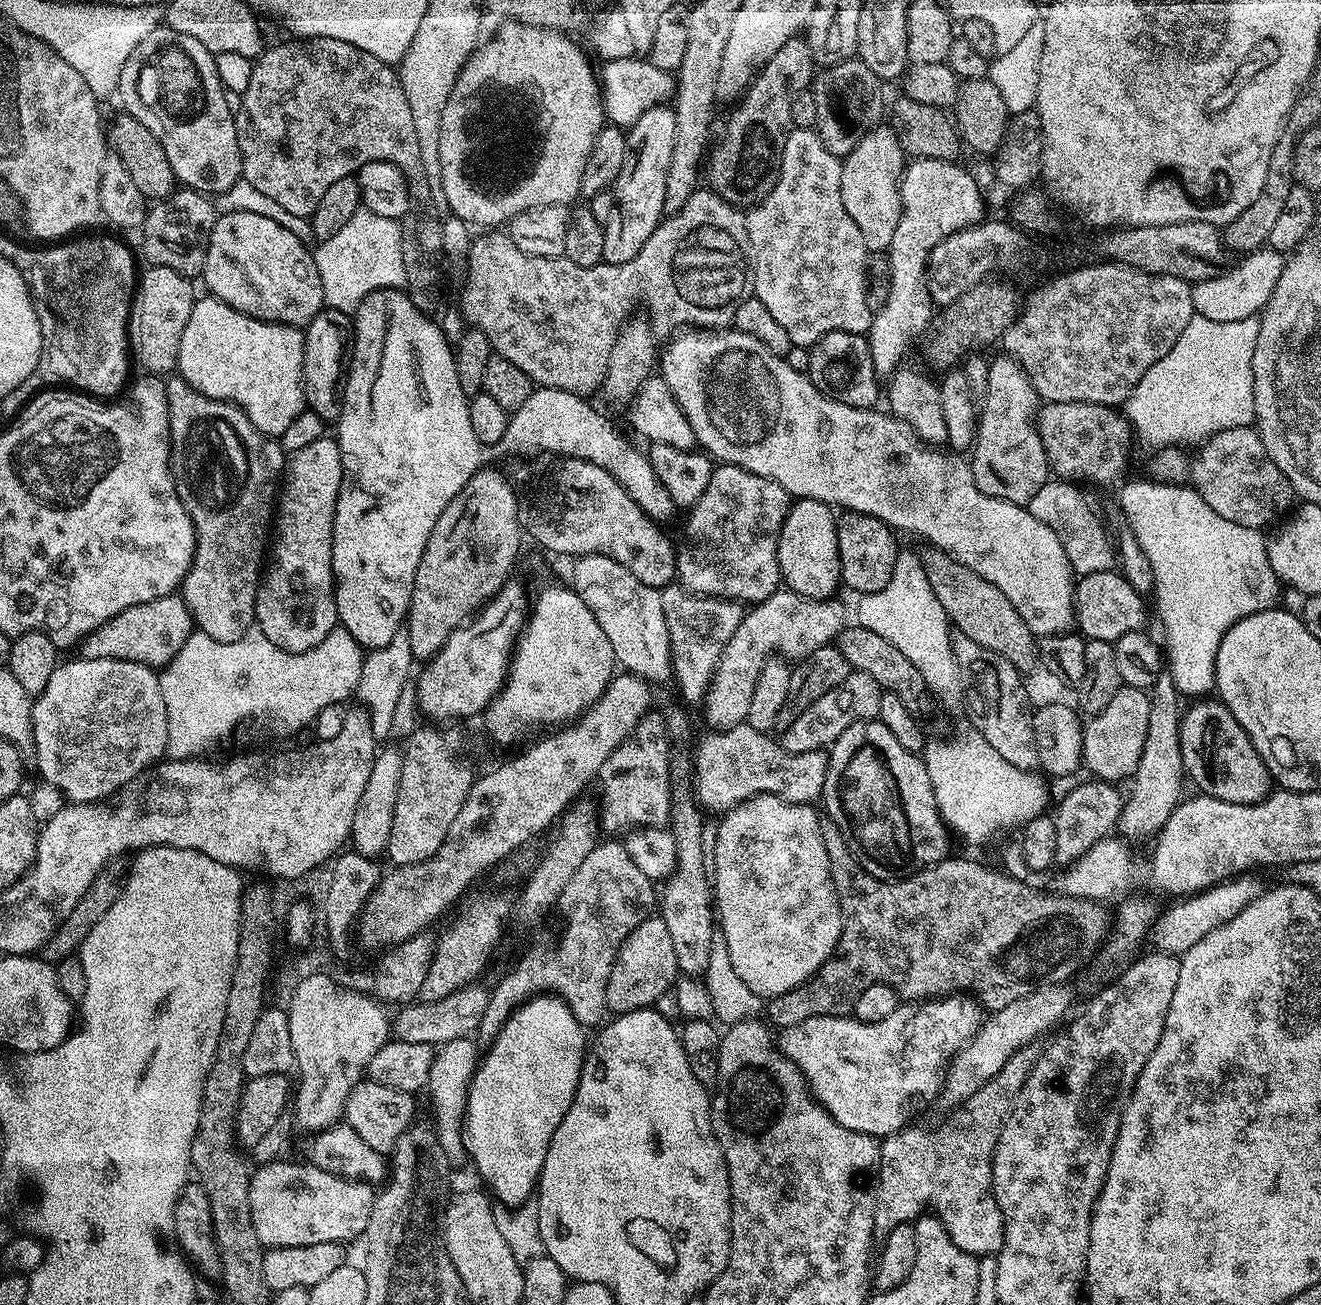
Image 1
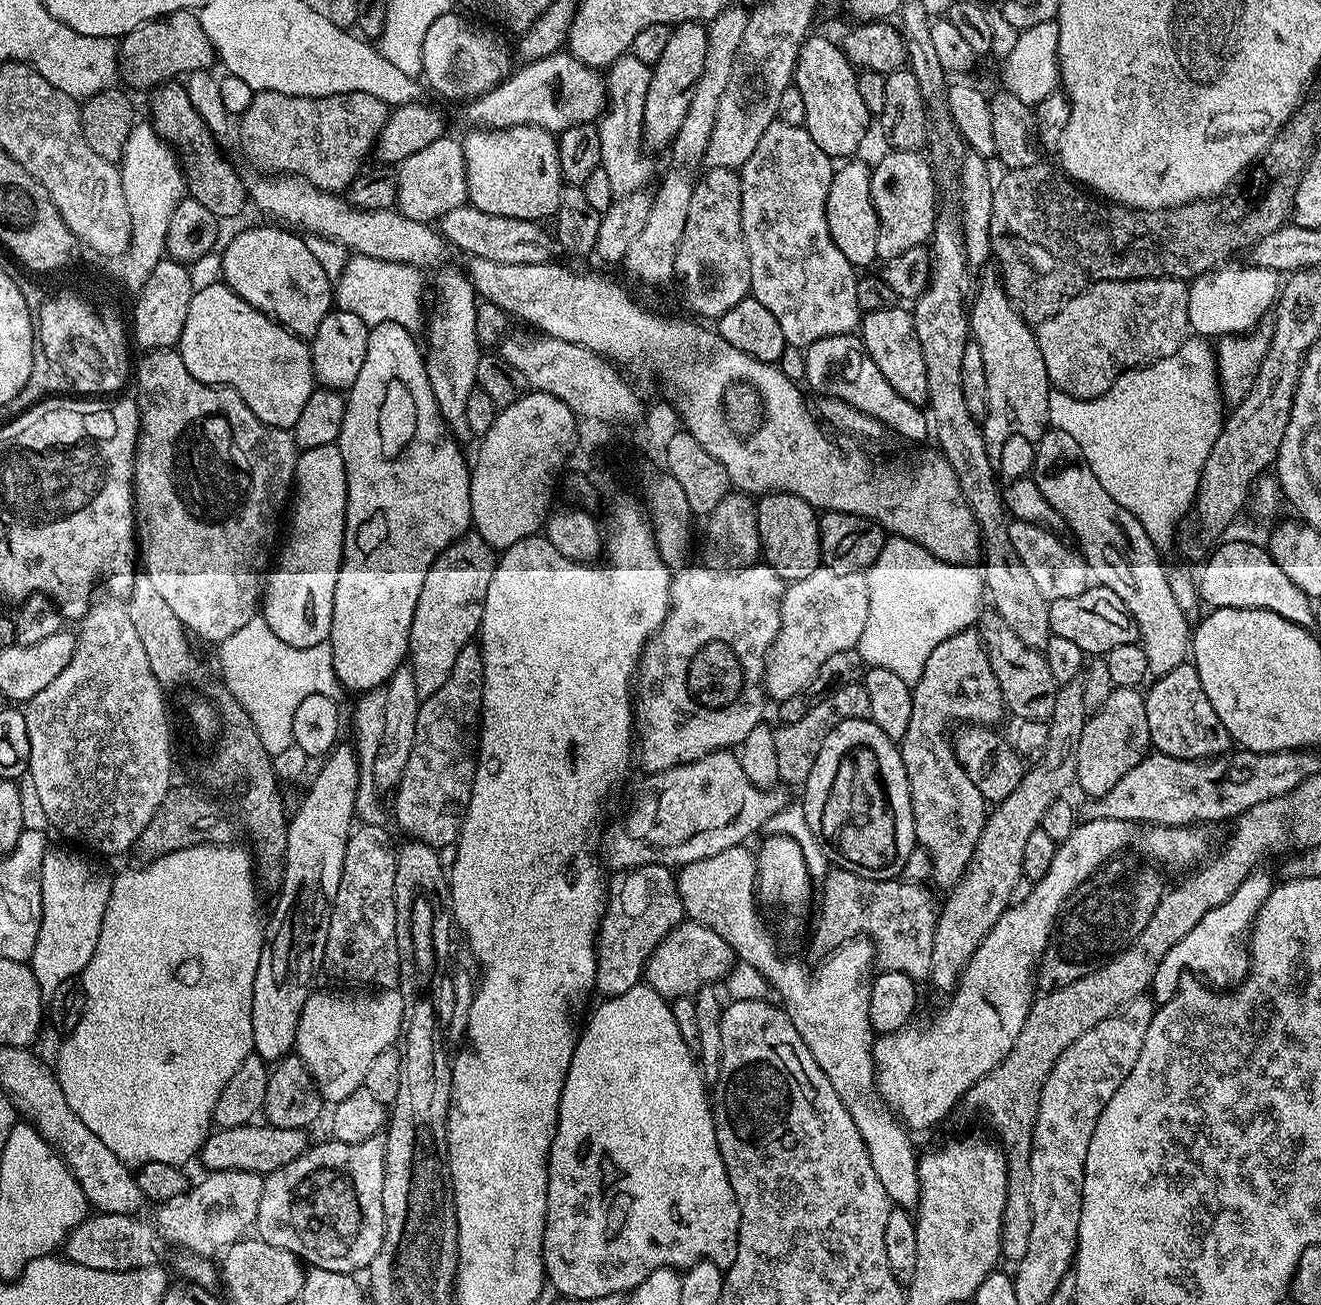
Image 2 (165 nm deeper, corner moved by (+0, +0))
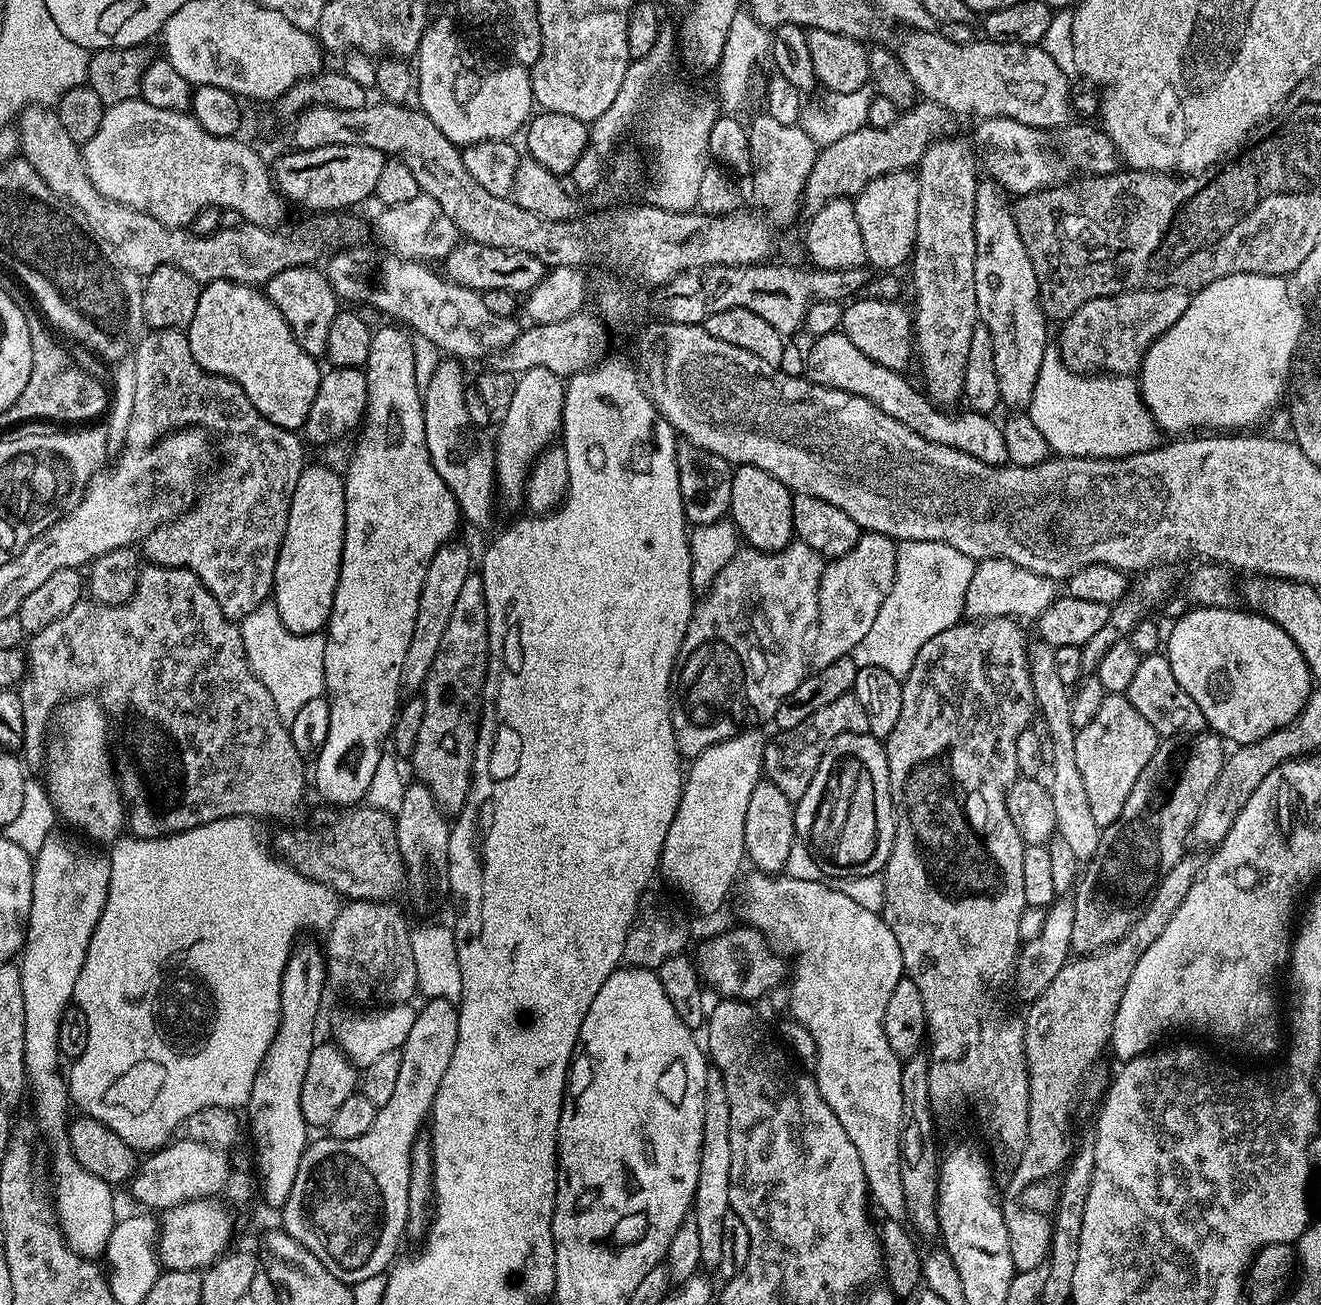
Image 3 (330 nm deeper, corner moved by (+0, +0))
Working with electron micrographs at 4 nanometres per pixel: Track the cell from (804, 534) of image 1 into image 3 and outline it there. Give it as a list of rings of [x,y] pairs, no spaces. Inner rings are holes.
[[[741,464],[733,471],[728,510],[737,533],[747,547],[757,548],[759,552],[777,552],[793,543],[792,497],[793,493],[782,486],[778,478],[766,474],[766,470],[758,470],[758,466]]]

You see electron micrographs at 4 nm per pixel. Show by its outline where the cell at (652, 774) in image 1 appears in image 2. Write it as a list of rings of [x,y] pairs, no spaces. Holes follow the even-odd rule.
[[[732,750],[708,752],[689,764],[679,764],[665,772],[653,772],[643,777],[645,780],[636,788],[632,796],[632,805],[621,820],[607,825],[602,836],[602,848],[608,851],[606,864],[612,870],[641,868],[644,864],[661,864],[675,869],[690,862],[698,862],[702,858],[714,858],[714,854],[722,854],[722,850],[739,848],[756,831],[763,829],[768,819],[787,807],[790,797],[779,792],[779,787],[760,788],[750,778],[746,778],[746,770],[740,765],[739,755]]]

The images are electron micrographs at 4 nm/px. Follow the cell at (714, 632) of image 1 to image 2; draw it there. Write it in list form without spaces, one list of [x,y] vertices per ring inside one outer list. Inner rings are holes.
[[[763,562],[748,564],[745,568],[709,568],[707,566],[687,566],[675,573],[670,582],[670,606],[666,614],[666,622],[648,640],[644,652],[640,655],[638,675],[634,681],[634,720],[638,725],[638,764],[645,769],[645,773],[665,772],[679,764],[689,764],[702,758],[708,752],[732,750],[744,743],[746,734],[754,730],[764,719],[764,665],[768,658],[768,651],[776,641],[782,618],[782,598],[786,582],[777,572]]]

